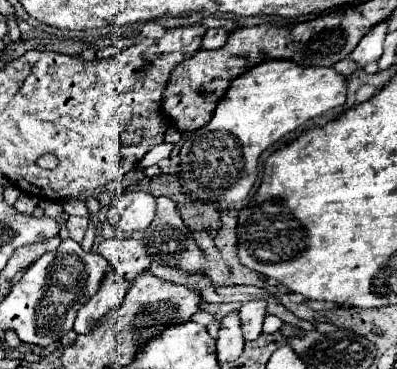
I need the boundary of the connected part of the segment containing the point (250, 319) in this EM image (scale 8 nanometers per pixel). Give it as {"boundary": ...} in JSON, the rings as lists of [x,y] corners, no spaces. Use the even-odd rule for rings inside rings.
{"boundary":[[[243,302],[241,304],[239,320],[241,320],[241,330],[243,330],[245,340],[255,340],[261,334],[265,316],[267,316],[265,302]]]}

